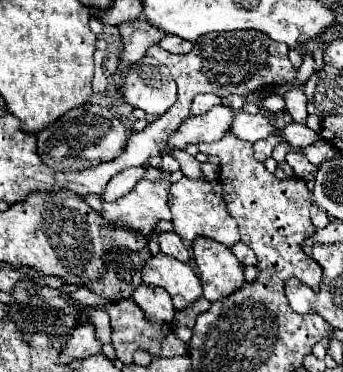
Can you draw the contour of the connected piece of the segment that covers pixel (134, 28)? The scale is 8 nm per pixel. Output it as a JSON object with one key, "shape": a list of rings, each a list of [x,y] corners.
{"shape":[[[138,18],[134,22],[124,22],[122,26],[118,26],[120,34],[122,34],[122,42],[124,42],[124,54],[120,56],[120,66],[118,66],[118,72],[114,74],[114,84],[118,86],[120,84],[120,72],[126,70],[128,64],[132,62],[138,62],[146,50],[154,44],[158,44],[164,34],[162,30],[150,26],[150,22],[146,22],[144,18]]]}

